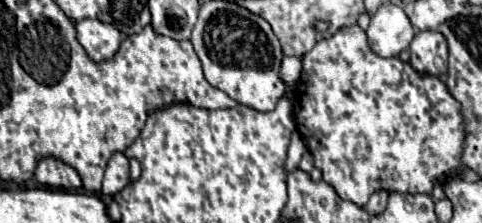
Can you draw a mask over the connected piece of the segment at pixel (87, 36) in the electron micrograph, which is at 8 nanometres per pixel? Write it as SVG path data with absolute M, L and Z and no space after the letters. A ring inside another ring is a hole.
M81 20L75 28L79 44L93 62L109 60L119 50L121 34L111 24L103 24L101 20Z

